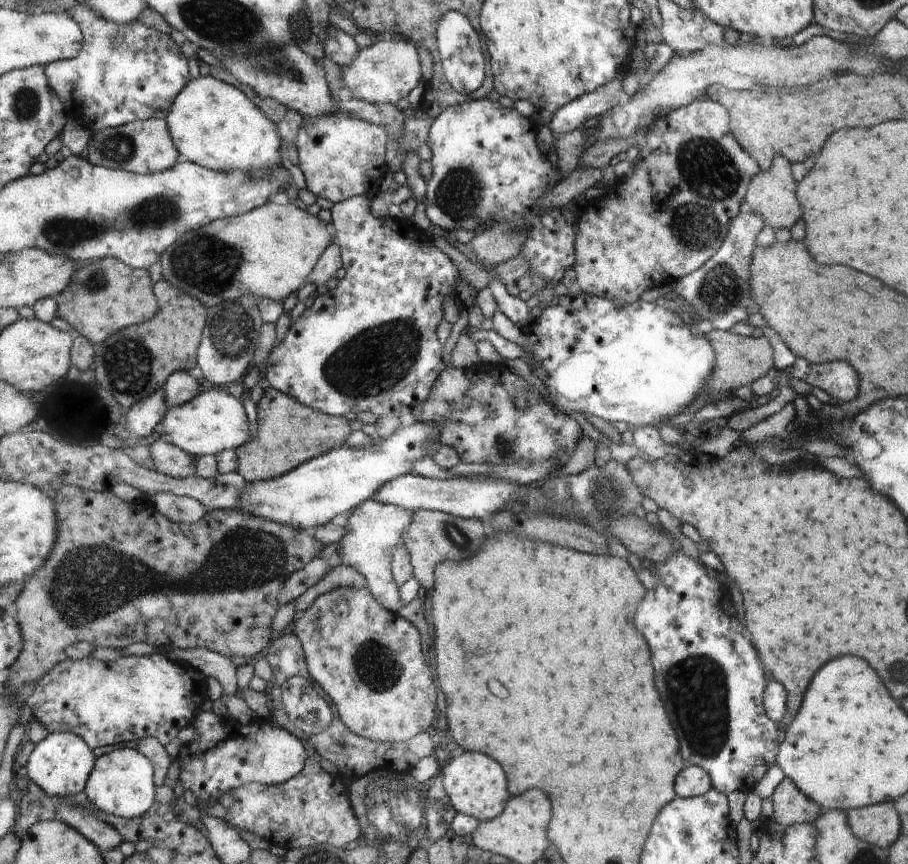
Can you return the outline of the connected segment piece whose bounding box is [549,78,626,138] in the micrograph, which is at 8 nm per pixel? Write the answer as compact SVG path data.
M616 78L594 92L580 96L566 106L553 112L549 128L556 138L581 128L588 118L603 115L626 98L624 80Z

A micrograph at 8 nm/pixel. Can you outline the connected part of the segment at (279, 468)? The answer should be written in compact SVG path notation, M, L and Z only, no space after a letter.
M272 387L264 390L257 403L257 416L258 434L236 449L239 471L247 484L280 478L310 459L344 447L351 436L346 418L316 411Z

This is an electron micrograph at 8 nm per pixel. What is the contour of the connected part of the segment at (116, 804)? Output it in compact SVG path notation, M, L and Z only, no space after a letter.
M117 749L102 755L88 783L87 793L94 808L127 819L142 818L151 814L157 803L158 784L155 764L139 749Z

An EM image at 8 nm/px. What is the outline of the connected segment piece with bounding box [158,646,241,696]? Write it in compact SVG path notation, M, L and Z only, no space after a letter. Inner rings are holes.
M158 646L166 651L174 652L174 656L177 657L176 660L181 662L190 663L193 667L200 669L206 676L213 676L223 685L223 692L228 696L228 694L237 694L239 695L240 686L238 686L238 665L234 663L234 660L226 654L222 654L207 648L196 648L192 649L182 649L182 648L164 648Z

